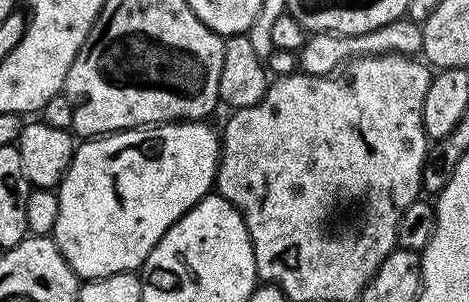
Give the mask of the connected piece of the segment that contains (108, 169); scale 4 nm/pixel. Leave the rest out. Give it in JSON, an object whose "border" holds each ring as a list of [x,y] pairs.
{"border":[[[205,120],[179,121],[177,123],[163,123],[161,125],[148,125],[140,129],[121,129],[119,133],[108,133],[101,137],[86,139],[75,148],[74,157],[62,177],[62,184],[57,186],[56,192],[60,203],[60,215],[56,215],[56,227],[53,238],[58,249],[64,255],[68,267],[79,279],[98,281],[102,277],[111,277],[117,273],[133,273],[141,270],[143,263],[148,259],[152,247],[160,243],[160,239],[172,228],[194,204],[205,197],[215,188],[218,176],[218,162],[220,160],[220,133],[216,128],[206,125]]]}

